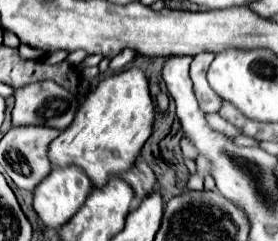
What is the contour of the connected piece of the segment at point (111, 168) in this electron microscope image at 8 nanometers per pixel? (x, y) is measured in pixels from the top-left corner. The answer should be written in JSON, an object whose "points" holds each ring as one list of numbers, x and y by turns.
{"points":[[132,67,132,69,120,71,120,73,106,75,86,95,86,99,84,99,80,111,76,113,76,119,72,121,72,125,68,129,64,129,60,133,60,137,50,145,50,161,54,165,60,165,60,167,66,167,68,163,76,163,76,165,84,167,84,171,88,171,88,175,92,175,94,185,104,183,104,179,108,179,108,175,120,175,122,171,132,167,132,163,140,155,142,145,152,135,154,111,156,111,156,107,154,107,154,101,150,97,148,79,146,79,142,69]]}

